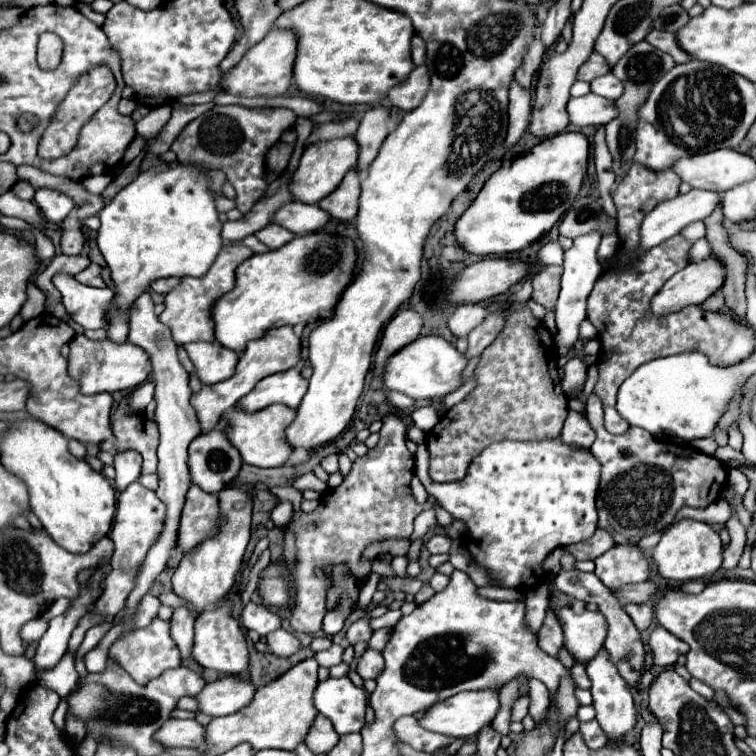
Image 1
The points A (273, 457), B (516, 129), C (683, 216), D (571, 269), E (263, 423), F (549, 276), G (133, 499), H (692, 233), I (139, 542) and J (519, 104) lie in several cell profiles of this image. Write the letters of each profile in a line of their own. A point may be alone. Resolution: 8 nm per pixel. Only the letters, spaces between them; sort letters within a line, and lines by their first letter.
A E
B J
C
D
F
G I
H

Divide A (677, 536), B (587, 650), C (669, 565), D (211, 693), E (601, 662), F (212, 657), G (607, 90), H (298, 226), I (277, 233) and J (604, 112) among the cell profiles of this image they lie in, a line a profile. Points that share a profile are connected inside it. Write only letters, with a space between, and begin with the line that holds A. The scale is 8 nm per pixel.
A C
B
D
E
F
G
H
I
J

